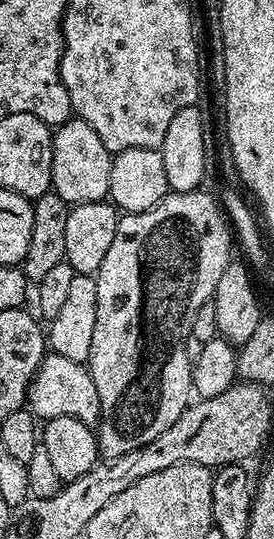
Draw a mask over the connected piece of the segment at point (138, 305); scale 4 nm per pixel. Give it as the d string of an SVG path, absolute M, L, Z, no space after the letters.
M206 189L180 193L175 191L165 195L152 209L144 213L123 214L116 225L116 237L112 237L112 246L104 261L100 261L100 269L96 273L96 329L92 333L92 349L88 366L92 381L96 381L96 393L100 397L101 419L96 424L98 437L98 450L105 458L120 457L120 453L132 453L132 449L140 449L140 445L148 445L155 437L160 437L168 425L173 425L176 417L184 413L192 403L192 363L185 353L185 342L193 329L193 321L197 310L205 303L211 302L214 298L216 284L220 281L224 269L232 262L230 255L232 249L232 230L223 210L221 202L214 199L206 192Z

